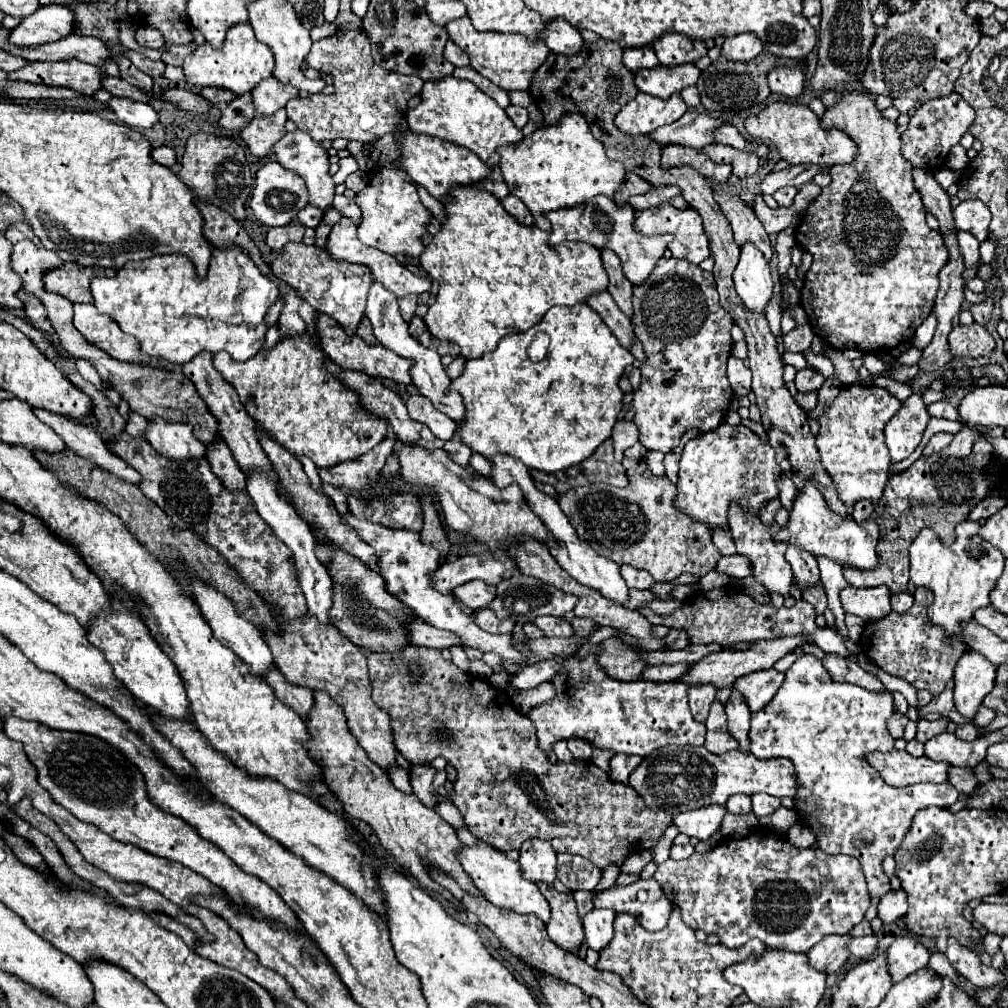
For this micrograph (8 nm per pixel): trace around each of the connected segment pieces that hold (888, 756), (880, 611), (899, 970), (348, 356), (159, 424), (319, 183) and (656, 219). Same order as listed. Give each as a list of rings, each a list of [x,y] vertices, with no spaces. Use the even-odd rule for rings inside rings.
[[[905,750],[869,752],[867,762],[881,774],[883,782],[895,788],[917,782],[947,782],[947,762],[935,762],[927,756],[915,758]]]
[[[847,586],[841,592],[841,604],[845,612],[851,612],[865,622],[875,622],[881,620],[891,612],[891,592],[887,586],[879,588],[855,588]]]
[[[897,936],[887,950],[887,970],[891,974],[893,984],[925,968],[927,962],[929,952],[911,936]]]
[[[323,314],[317,316],[317,322],[315,322],[315,332],[319,334],[319,342],[321,342],[321,348],[325,350],[325,354],[337,362],[337,366],[341,366],[343,370],[355,370],[355,372],[365,372],[367,376],[381,376],[381,378],[389,378],[397,384],[411,384],[411,376],[409,376],[409,368],[411,368],[411,360],[407,358],[401,358],[397,356],[395,352],[375,344],[375,346],[369,346],[365,344],[357,334],[355,336],[349,336],[333,318],[327,318]]]
[[[151,418],[147,422],[145,438],[161,456],[169,456],[173,460],[205,458],[205,446],[193,436],[191,426],[181,422]]]
[[[295,130],[295,132],[287,132],[277,144],[275,144],[275,156],[277,156],[277,162],[295,172],[297,176],[301,176],[307,184],[307,190],[309,190],[309,202],[321,210],[327,210],[327,206],[331,206],[333,202],[333,196],[335,196],[335,182],[333,178],[329,176],[329,154],[327,150],[315,142],[307,132],[303,130]]]
[[[663,204],[663,206],[643,210],[643,212],[637,214],[635,228],[641,234],[673,234],[675,240],[668,244],[668,249],[673,252],[673,258],[687,260],[691,264],[701,264],[711,254],[709,252],[709,238],[707,238],[705,230],[703,230],[703,220],[701,220],[699,212],[693,210],[693,208],[679,210],[679,208],[673,208],[671,204]]]

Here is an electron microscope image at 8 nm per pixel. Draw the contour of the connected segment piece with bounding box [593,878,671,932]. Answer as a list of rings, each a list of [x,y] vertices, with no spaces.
[[[655,878],[637,880],[629,886],[611,886],[603,892],[597,892],[593,906],[631,914],[645,930],[651,932],[663,930],[671,912],[671,904]]]

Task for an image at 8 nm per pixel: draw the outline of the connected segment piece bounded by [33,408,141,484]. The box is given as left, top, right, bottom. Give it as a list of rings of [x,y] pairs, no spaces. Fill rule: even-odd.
[[[33,408],[33,412],[35,412],[35,416],[39,420],[43,420],[43,424],[53,428],[61,436],[61,440],[67,444],[67,448],[75,450],[81,458],[91,460],[99,468],[103,468],[103,470],[107,470],[107,472],[111,472],[111,474],[115,474],[119,478],[125,478],[127,482],[139,484],[141,476],[125,460],[115,456],[105,446],[105,442],[97,436],[93,426],[77,424],[77,422],[73,422],[69,418],[63,418],[59,414],[51,414],[51,412],[39,410],[39,408]]]

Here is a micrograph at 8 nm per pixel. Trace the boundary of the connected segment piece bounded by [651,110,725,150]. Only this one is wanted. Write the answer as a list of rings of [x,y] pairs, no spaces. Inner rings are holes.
[[[687,110],[677,122],[655,130],[651,138],[659,142],[661,146],[681,144],[681,146],[691,146],[691,148],[701,150],[703,146],[713,142],[713,132],[723,124],[725,124],[723,120],[713,118],[707,112]]]

